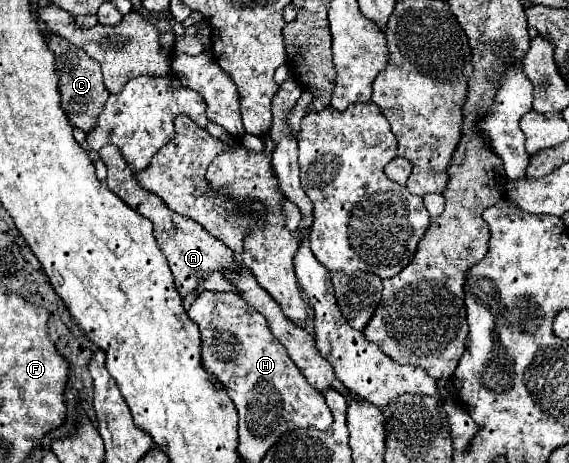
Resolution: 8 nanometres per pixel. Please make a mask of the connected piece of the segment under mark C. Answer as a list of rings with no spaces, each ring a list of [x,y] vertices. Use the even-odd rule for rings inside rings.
[[[51,35],[49,37],[49,47],[55,53],[57,71],[59,71],[59,77],[61,77],[61,81],[59,81],[61,105],[63,105],[71,125],[83,129],[85,133],[89,133],[95,127],[97,117],[101,115],[101,111],[105,107],[105,101],[109,97],[109,91],[103,85],[101,67],[85,51],[81,51],[79,47],[73,47],[67,39],[63,39],[59,35]]]

